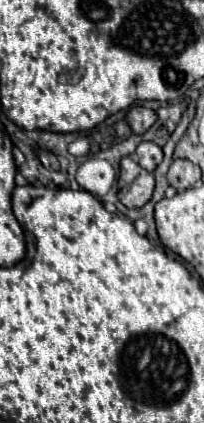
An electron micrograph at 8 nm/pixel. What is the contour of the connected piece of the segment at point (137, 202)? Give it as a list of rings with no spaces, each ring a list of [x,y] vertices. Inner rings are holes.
[[[123,157],[119,165],[117,179],[117,197],[125,207],[143,207],[155,189],[153,173],[143,171],[137,161],[131,157]]]

